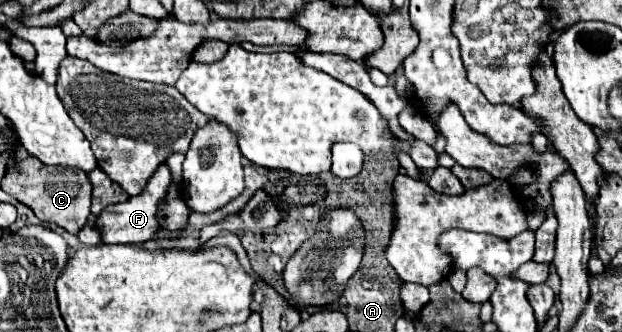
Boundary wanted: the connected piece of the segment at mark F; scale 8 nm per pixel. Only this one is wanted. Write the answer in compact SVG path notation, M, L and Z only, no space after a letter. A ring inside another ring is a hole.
M163 163L159 165L159 169L155 171L155 175L149 179L147 187L143 189L143 193L129 197L125 203L119 205L109 205L99 217L97 217L97 225L101 227L103 233L103 243L121 243L121 245L133 245L133 243L143 243L155 237L155 233L163 227L161 219L159 219L159 203L167 197L167 191L171 187L171 171L169 167Z

